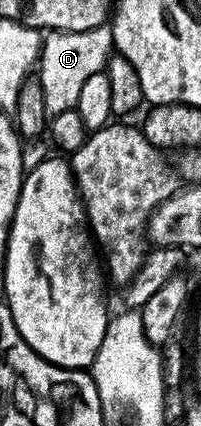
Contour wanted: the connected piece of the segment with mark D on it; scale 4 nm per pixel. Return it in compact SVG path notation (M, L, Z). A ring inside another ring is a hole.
M109 26L91 29L87 33L48 31L44 35L40 47L37 77L42 84L48 117L75 108L82 85L89 76L104 71L113 53L113 47L112 30Z

